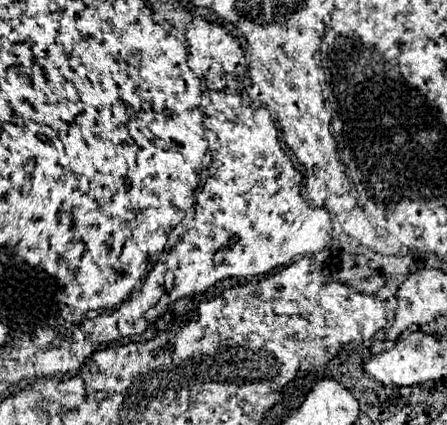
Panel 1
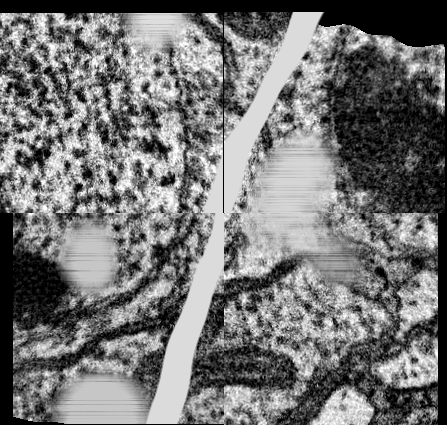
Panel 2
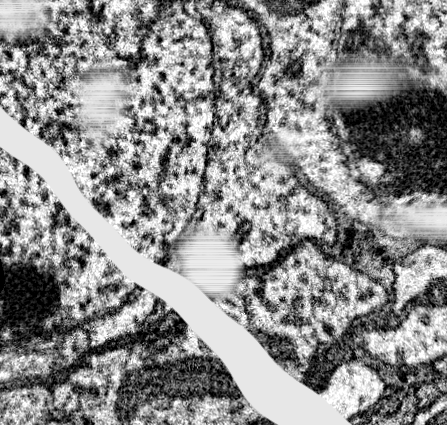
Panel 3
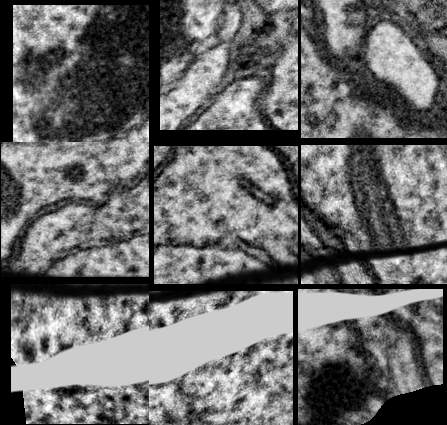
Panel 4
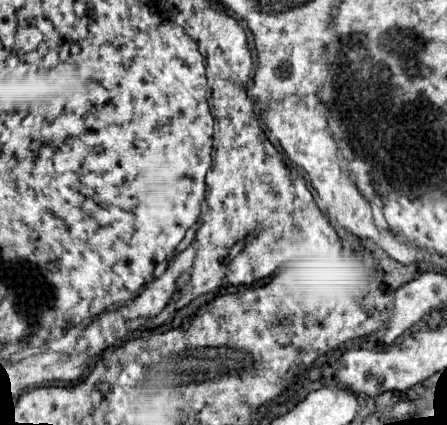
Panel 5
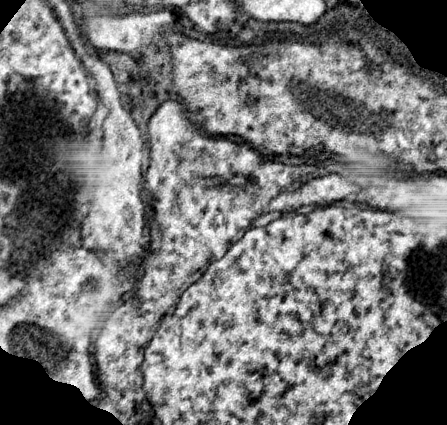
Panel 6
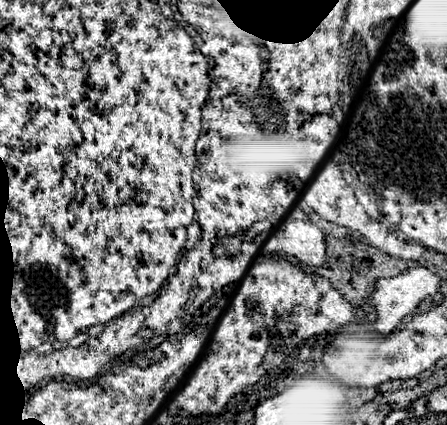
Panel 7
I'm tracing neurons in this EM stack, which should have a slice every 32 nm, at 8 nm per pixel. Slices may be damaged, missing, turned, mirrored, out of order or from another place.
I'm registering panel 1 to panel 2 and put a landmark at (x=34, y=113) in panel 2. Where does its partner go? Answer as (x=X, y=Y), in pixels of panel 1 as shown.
(x=41, y=92)

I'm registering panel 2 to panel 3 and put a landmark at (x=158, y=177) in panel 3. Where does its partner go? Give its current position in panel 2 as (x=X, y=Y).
(x=133, y=191)

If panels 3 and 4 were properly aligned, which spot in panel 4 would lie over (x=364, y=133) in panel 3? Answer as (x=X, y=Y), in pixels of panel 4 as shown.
(x=134, y=103)

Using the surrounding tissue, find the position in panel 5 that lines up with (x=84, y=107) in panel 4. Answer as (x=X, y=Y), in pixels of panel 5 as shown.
(x=358, y=83)

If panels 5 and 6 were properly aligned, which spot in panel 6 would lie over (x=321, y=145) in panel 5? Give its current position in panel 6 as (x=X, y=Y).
(x=108, y=200)

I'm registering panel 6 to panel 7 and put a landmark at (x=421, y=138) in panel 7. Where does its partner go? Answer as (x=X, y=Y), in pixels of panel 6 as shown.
(x=15, y=141)

